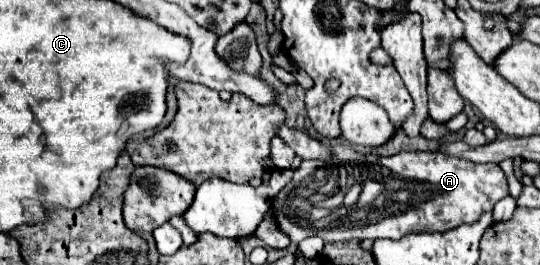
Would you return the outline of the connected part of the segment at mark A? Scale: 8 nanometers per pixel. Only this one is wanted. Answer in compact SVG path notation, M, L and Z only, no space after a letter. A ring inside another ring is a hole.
M400 152L390 158L372 158L378 164L378 172L382 182L390 182L396 178L400 186L396 186L400 196L378 196L370 208L350 208L348 216L338 220L330 220L330 210L316 208L310 204L310 196L318 194L318 190L326 190L326 186L336 186L332 174L328 174L328 164L320 160L302 160L300 168L294 170L294 178L286 184L276 200L276 220L280 228L292 238L292 242L300 242L308 236L320 236L324 242L340 242L350 238L360 240L376 240L376 238L392 238L398 240L410 232L444 232L456 228L460 224L474 224L484 212L492 212L494 204L508 196L508 178L498 164L474 164L468 160L452 160L448 156L440 156L438 152ZM324 166L324 174L318 176L318 168Z

